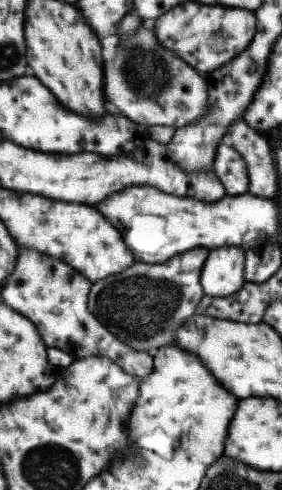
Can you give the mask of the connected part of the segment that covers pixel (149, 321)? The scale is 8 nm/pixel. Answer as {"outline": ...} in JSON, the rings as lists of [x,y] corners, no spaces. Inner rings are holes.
{"outline":[[[198,247],[187,254],[178,254],[164,263],[141,263],[125,270],[121,292],[113,292],[113,296],[101,296],[105,280],[93,283],[88,306],[91,314],[103,322],[107,330],[111,330],[116,338],[131,344],[139,352],[155,353],[161,347],[171,345],[175,340],[175,332],[187,322],[187,318],[197,313],[197,308],[205,295],[202,285],[202,272],[206,266],[210,249]]]}

